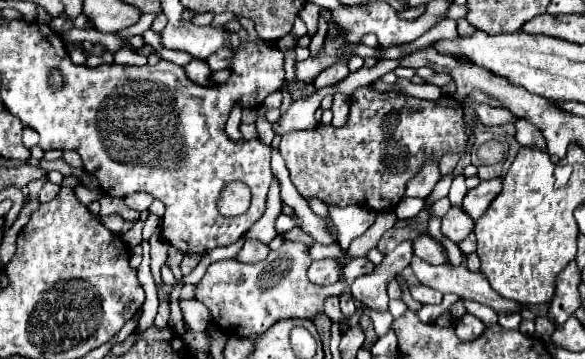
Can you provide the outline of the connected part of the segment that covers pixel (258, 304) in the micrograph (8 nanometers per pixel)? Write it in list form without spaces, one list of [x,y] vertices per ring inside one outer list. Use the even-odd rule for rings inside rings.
[[[284,240],[280,250],[270,250],[268,258],[258,264],[240,264],[238,260],[212,262],[196,286],[196,300],[200,300],[212,316],[212,322],[222,328],[228,336],[252,338],[266,332],[272,324],[284,318],[314,320],[316,314],[324,312],[324,302],[330,296],[342,296],[346,286],[350,287],[359,276],[369,274],[375,265],[366,257],[358,257],[346,264],[342,278],[329,286],[310,284],[306,270],[310,268],[310,248]]]

